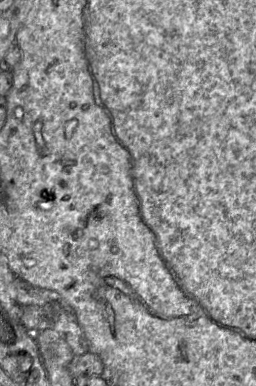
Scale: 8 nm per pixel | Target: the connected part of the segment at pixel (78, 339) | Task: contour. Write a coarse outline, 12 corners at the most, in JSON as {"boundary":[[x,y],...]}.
{"boundary":[[56,304],[21,305],[30,332],[57,331],[75,357],[89,351],[72,311]]}

